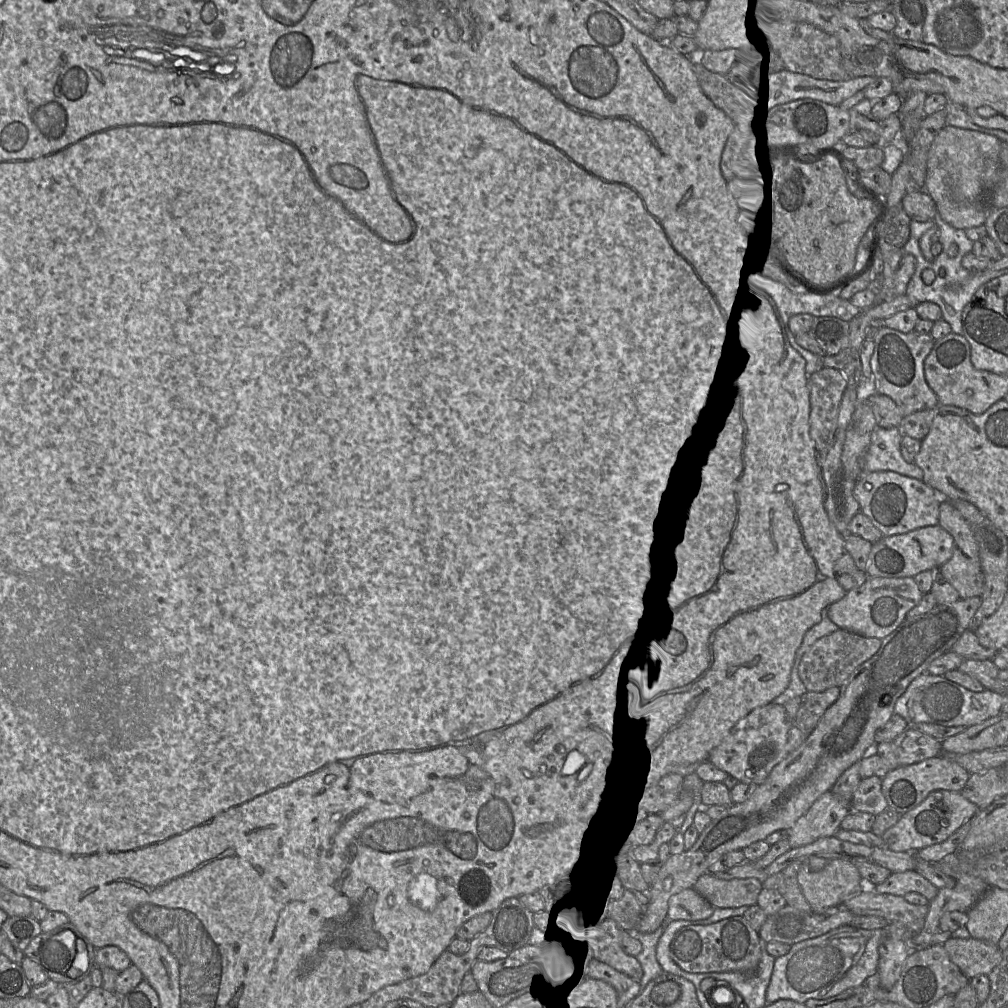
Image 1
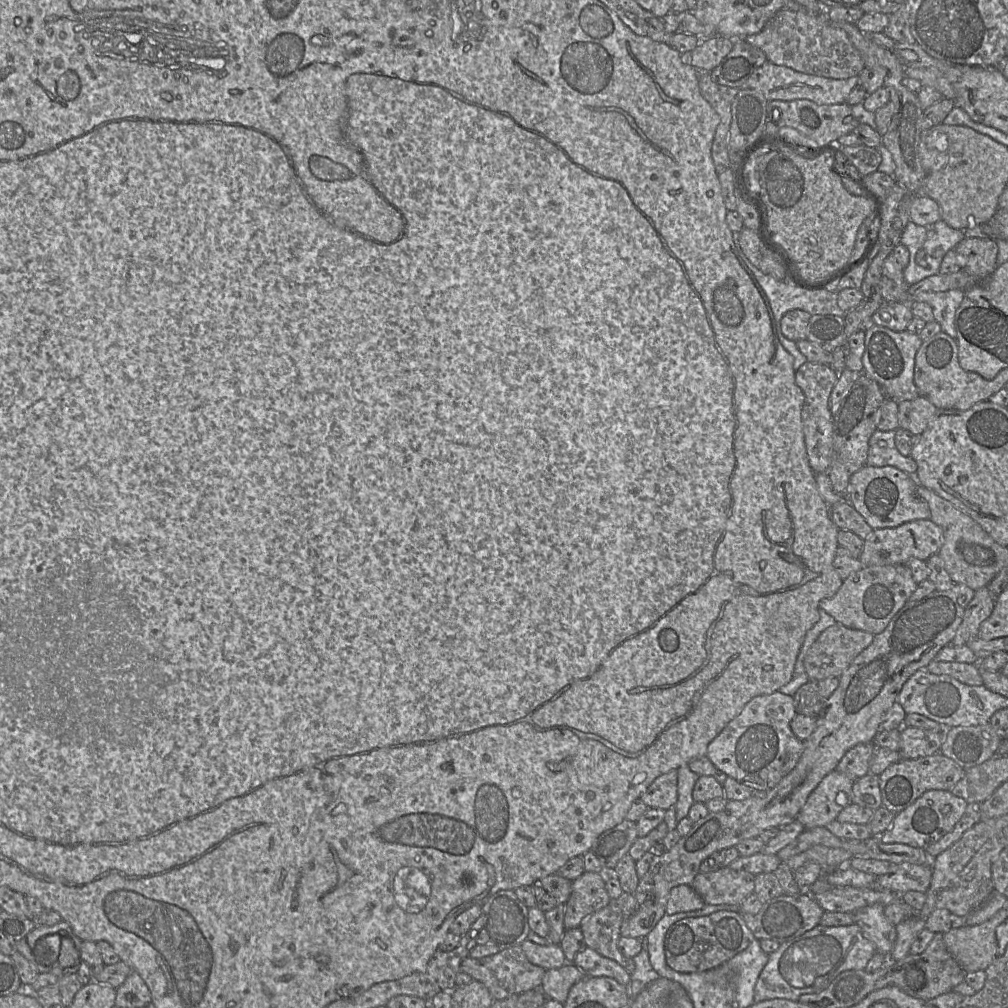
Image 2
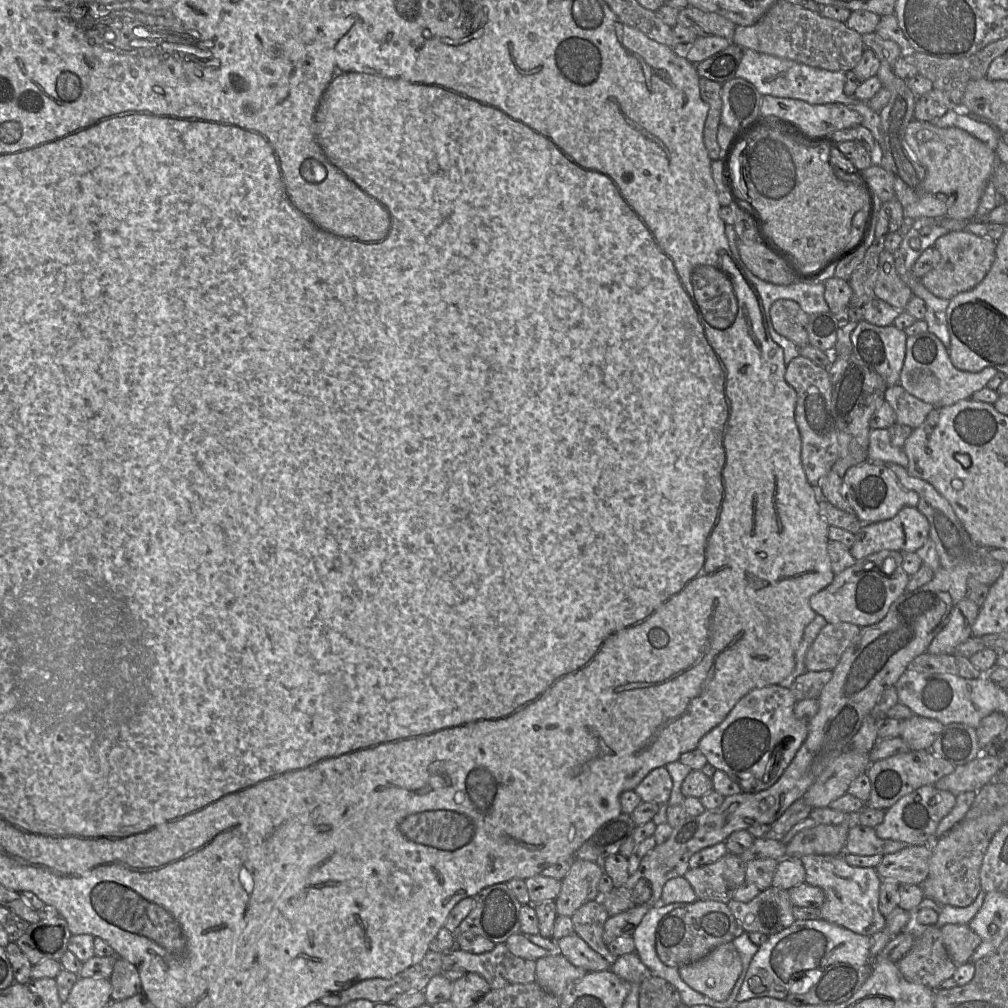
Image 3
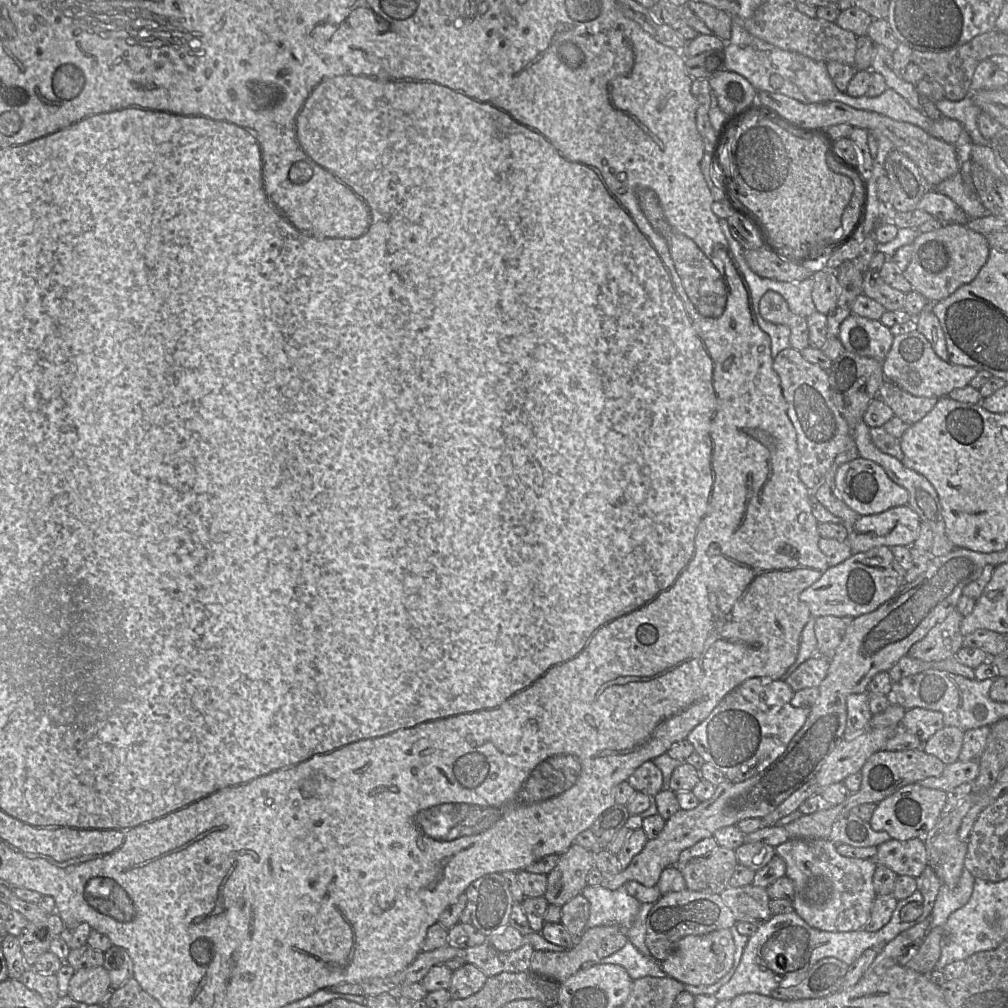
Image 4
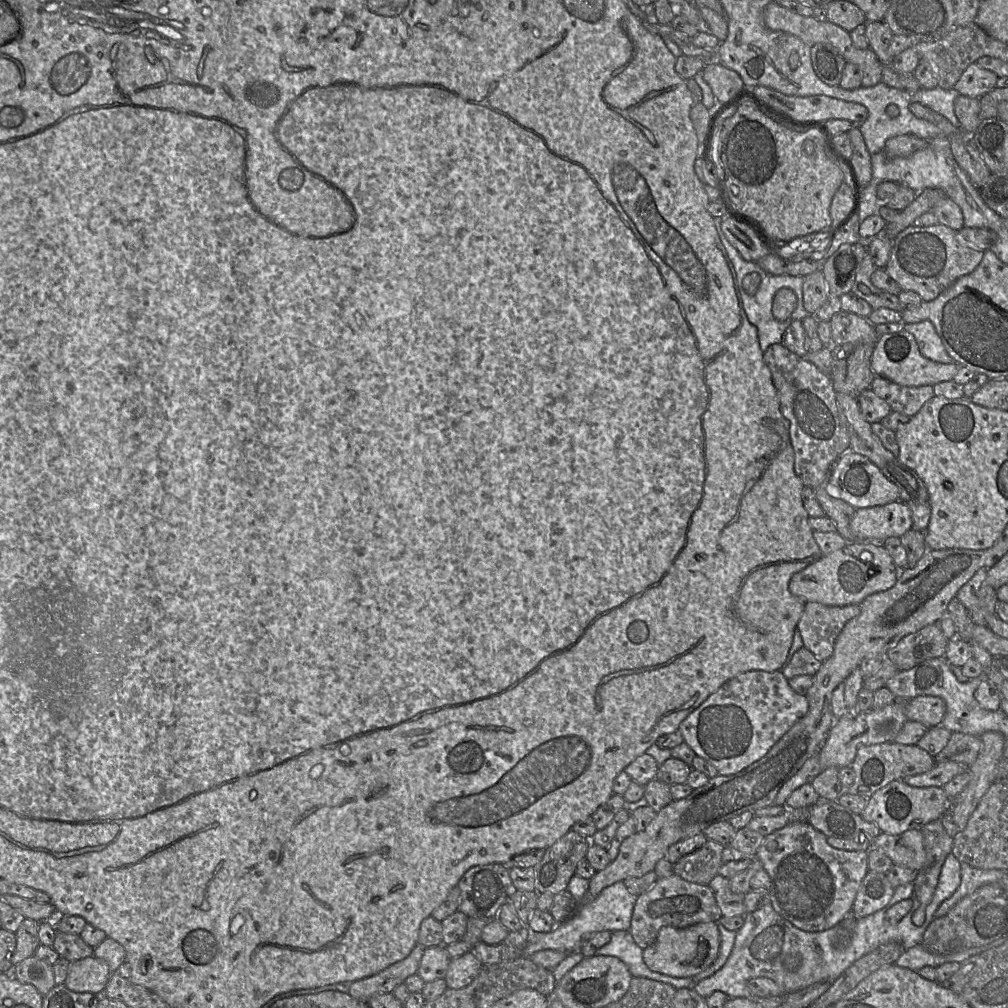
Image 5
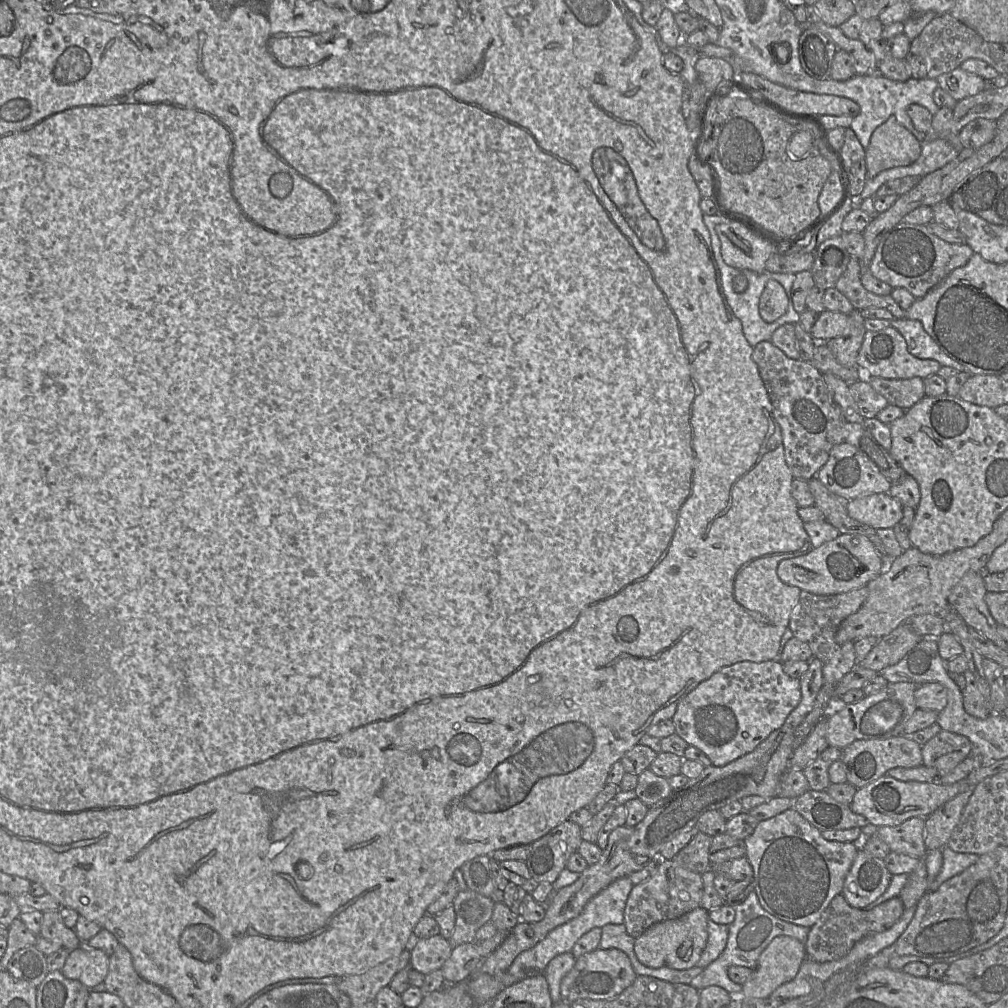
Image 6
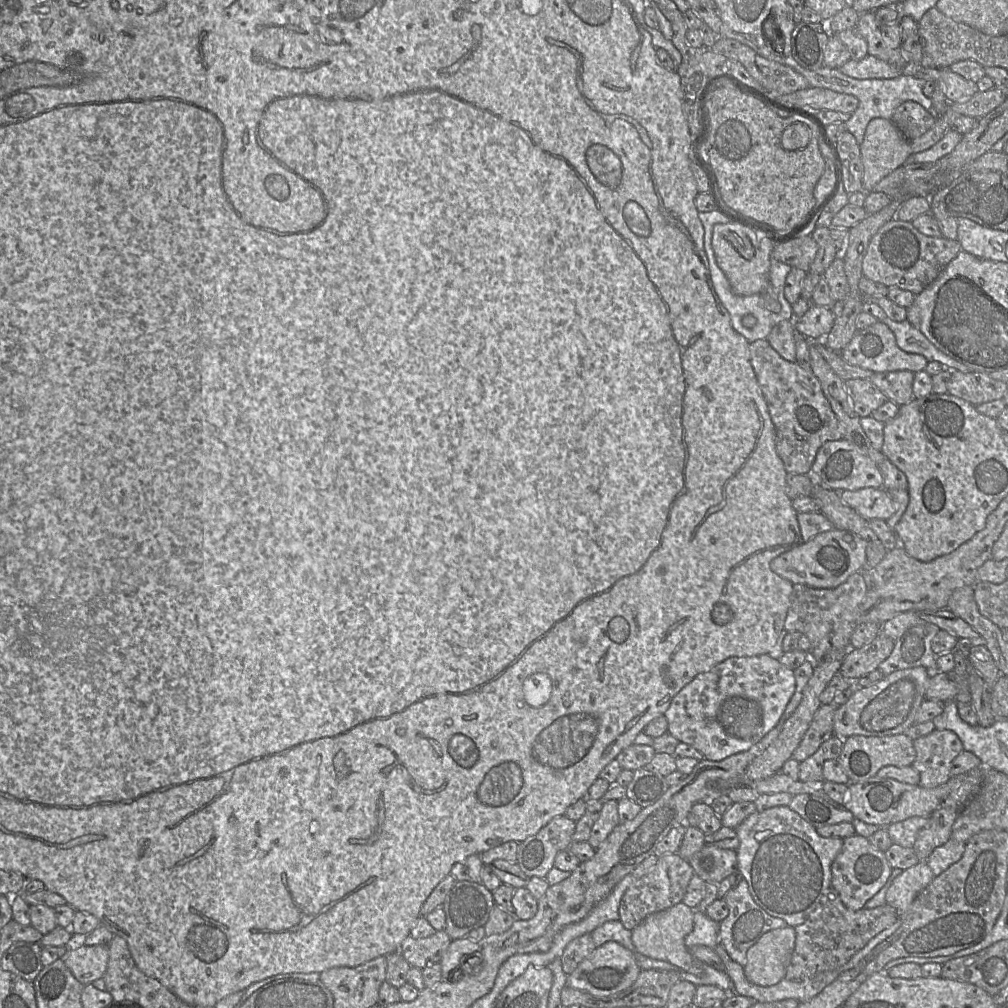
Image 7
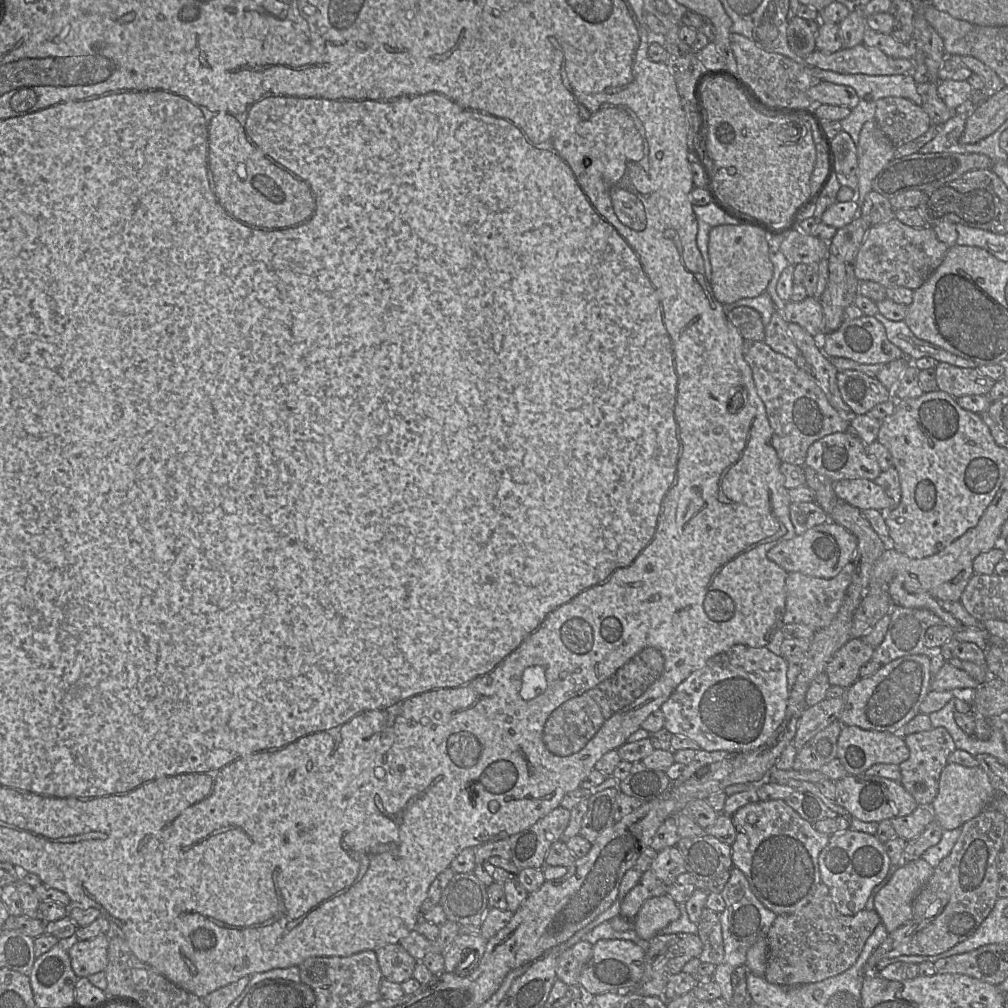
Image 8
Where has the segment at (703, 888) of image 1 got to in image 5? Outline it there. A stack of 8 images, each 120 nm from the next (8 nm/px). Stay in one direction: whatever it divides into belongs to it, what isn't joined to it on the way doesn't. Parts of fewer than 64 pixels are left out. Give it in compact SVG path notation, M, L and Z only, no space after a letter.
M707 840L701 848L683 856L673 864L673 872L686 881L709 885L719 874L723 848L722 844Z

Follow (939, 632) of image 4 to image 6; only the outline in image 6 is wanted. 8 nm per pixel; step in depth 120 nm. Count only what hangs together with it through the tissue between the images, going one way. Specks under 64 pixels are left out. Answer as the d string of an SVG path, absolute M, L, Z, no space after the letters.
M901 624L878 639L876 645L857 665L881 672L882 669L898 663L921 639L922 636L915 633L910 625Z

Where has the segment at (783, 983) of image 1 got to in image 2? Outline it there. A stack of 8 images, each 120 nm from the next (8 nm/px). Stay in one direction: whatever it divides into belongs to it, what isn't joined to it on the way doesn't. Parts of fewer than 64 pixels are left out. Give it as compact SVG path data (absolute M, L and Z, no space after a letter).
M857 924L848 926L817 925L813 929L780 943L779 948L769 954L769 959L756 982L755 1002L783 998L798 1001L803 994L816 994L826 989L841 972L846 970L865 970L869 960L876 952L874 944L866 939Z

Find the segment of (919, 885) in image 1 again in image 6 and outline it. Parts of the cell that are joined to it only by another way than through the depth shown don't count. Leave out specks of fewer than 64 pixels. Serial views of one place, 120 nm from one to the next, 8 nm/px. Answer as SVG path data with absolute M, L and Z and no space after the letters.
M913 817L898 826L883 826L877 829L879 836L890 851L922 859L927 853L924 843L925 818Z

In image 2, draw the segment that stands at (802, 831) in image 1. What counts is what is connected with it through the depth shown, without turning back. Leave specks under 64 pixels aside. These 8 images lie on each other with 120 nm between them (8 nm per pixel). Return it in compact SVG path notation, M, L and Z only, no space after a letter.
M833 770L811 792L797 819L805 829L826 827L839 813L853 803L854 780Z

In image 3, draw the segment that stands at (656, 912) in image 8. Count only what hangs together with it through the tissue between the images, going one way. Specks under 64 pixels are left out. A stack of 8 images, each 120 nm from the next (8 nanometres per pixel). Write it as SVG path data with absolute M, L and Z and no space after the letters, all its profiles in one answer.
M728 942L678 970L683 981L692 989L716 1001L725 1001L742 972L742 963L734 943Z

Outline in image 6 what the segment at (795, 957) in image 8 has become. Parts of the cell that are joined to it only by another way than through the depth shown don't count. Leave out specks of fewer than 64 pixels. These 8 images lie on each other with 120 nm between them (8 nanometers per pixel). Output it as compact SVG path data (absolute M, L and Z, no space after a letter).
M842 894L835 896L819 920L809 928L804 943L806 958L818 963L836 961L846 956L854 945L868 935L880 933L892 927L905 908L900 897L894 897L866 910L851 907Z

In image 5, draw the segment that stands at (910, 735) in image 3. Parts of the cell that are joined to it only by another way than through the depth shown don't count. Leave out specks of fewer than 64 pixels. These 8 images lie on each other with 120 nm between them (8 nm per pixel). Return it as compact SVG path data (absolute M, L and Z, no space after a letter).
M917 696L905 702L905 713L908 720L920 722L928 729L942 726L946 703L938 696Z

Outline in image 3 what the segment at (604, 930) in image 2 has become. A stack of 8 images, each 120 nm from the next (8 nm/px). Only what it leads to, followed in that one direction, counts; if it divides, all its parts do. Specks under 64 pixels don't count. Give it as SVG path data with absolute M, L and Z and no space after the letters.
M589 901L577 909L571 919L574 933L612 964L618 957L609 951L603 939L604 925L609 917L609 913L602 904Z

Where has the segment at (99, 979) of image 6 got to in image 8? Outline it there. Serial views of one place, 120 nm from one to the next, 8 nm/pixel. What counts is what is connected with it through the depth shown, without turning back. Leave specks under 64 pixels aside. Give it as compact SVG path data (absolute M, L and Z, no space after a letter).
M101 934L92 939L74 939L67 945L71 966L78 978L103 972L108 964L109 941Z

